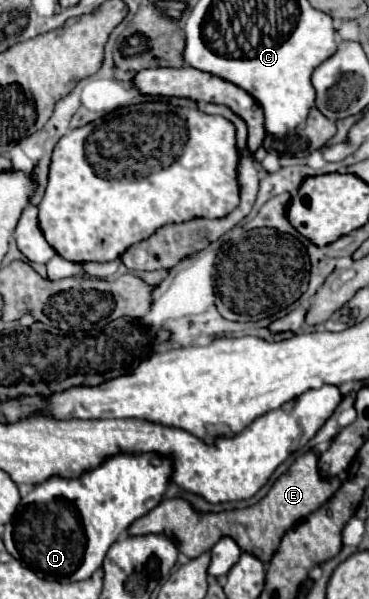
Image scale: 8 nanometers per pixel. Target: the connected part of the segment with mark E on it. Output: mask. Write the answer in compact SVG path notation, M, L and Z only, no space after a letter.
M315 450L301 454L293 462L293 466L289 468L289 474L283 474L273 484L269 494L261 502L257 502L249 508L213 514L213 512L197 512L183 498L169 498L169 500L163 500L159 506L155 506L151 512L147 512L147 516L141 516L139 520L135 520L129 528L129 532L137 534L137 536L139 534L163 534L165 532L167 536L175 538L179 552L187 554L189 558L197 558L203 552L209 552L213 548L213 544L219 542L219 538L231 536L239 544L241 550L257 556L261 562L269 562L271 556L275 554L275 550L279 548L283 534L293 524L297 524L301 518L309 516L321 504L325 504L339 488L335 480L321 478L319 468L317 468L317 460L319 460L319 454Z

